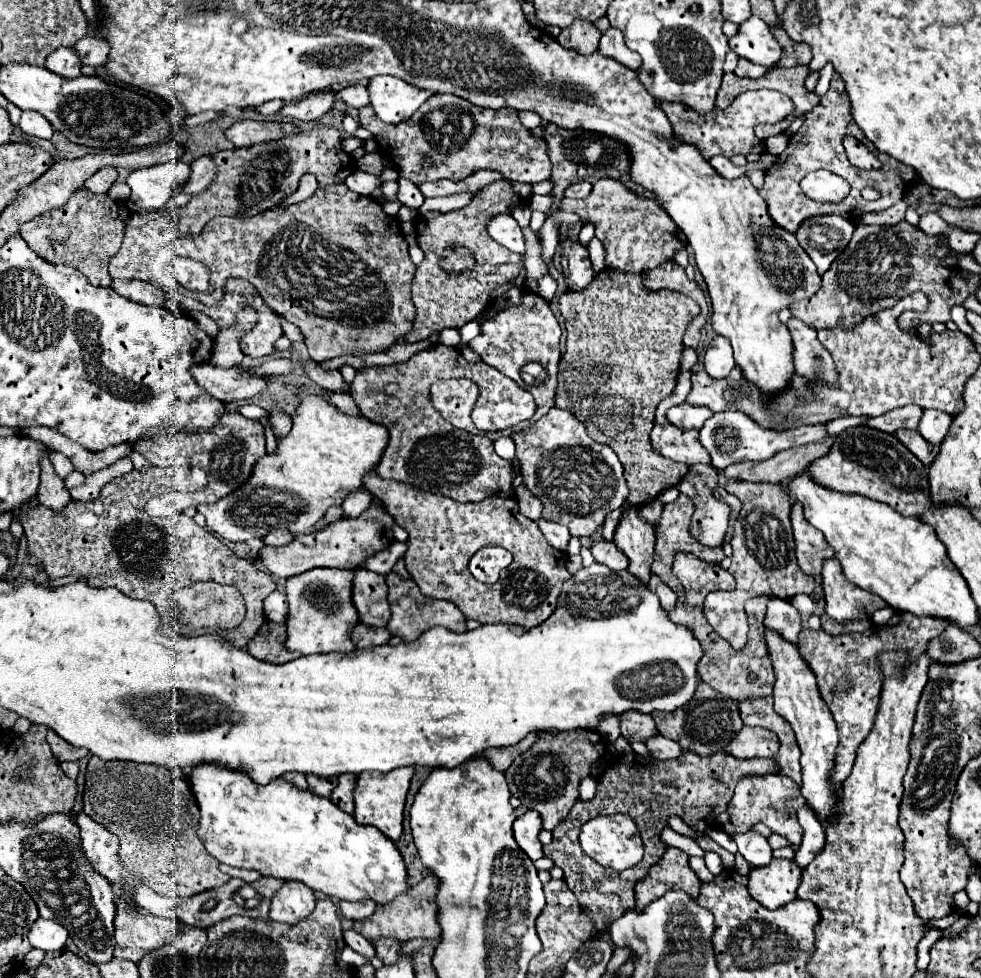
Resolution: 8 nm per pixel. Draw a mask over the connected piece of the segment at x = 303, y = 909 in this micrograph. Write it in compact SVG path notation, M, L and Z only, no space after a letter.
M285 881L285 885L271 899L269 917L279 923L295 925L315 909L313 891L297 881Z

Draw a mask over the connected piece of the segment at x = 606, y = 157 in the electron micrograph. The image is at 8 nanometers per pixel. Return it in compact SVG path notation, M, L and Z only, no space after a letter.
M549 123L545 127L545 135L543 135L545 143L547 143L547 153L549 153L549 159L551 159L551 165L553 165L553 171L551 171L551 177L549 181L553 183L553 191L549 193L553 197L553 205L551 209L547 211L547 215L555 215L559 211L559 203L563 199L563 191L577 183L577 181L589 181L589 183L595 183L603 177L607 179L617 179L621 181L629 191L633 191L635 195L639 197L647 197L647 199L653 199L653 195L643 189L641 185L633 183L631 177L629 177L629 169L631 169L631 157L627 153L627 149L621 145L621 141L615 141L613 137L609 135L603 135L603 133L595 133L595 131L587 131L587 129L563 129L563 127L557 127L553 123Z

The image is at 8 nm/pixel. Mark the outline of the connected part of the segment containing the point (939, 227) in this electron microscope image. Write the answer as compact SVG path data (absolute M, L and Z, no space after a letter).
M927 213L927 215L923 215L921 221L919 221L919 229L921 229L923 233L927 233L927 235L941 235L941 233L947 235L951 227L949 227L947 223L943 223L939 215Z

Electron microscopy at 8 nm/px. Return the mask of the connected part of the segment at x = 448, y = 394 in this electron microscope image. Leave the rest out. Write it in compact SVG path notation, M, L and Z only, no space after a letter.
M460 378L438 381L431 385L431 403L433 407L441 413L445 421L449 421L457 429L465 429L473 435L485 435L495 441L504 436L511 436L513 431L521 431L531 423L523 421L515 427L511 427L511 432L483 433L481 429L475 427L471 421L471 413L479 396L478 386L472 381Z

